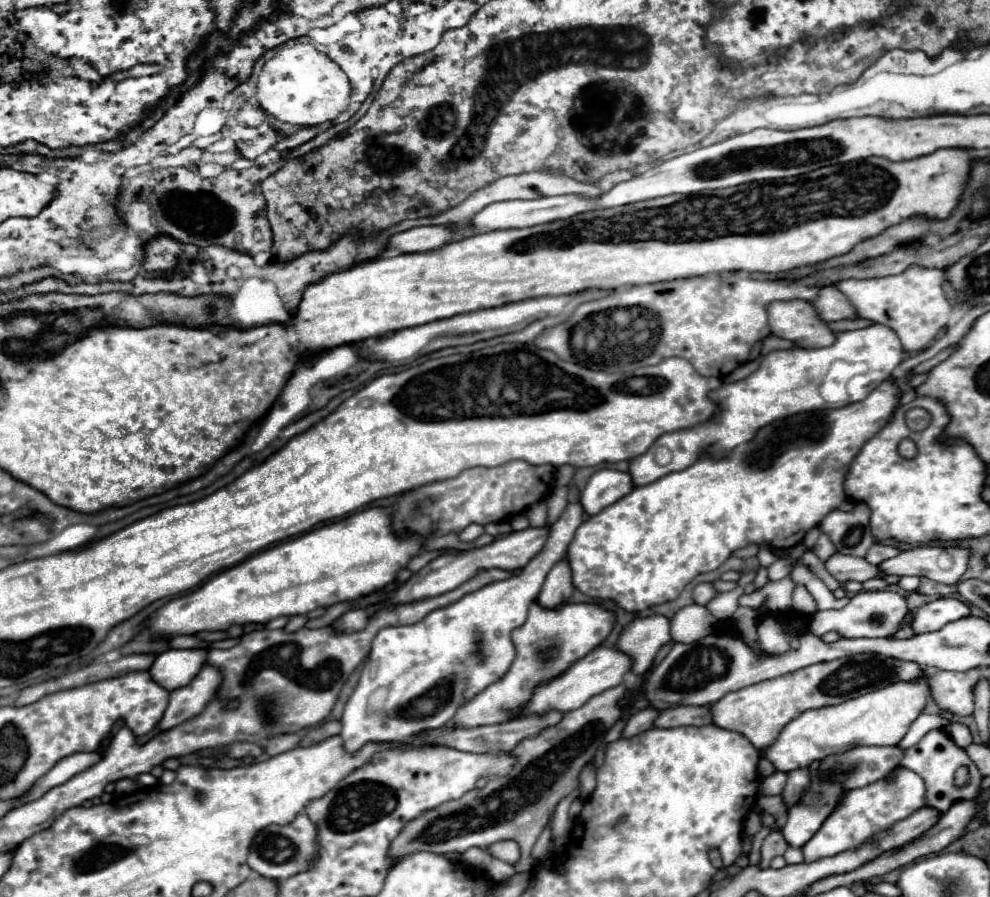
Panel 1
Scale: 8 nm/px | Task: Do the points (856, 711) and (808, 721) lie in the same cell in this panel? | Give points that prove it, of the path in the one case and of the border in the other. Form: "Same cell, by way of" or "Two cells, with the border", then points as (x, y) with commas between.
Same cell, by way of (832, 722)

